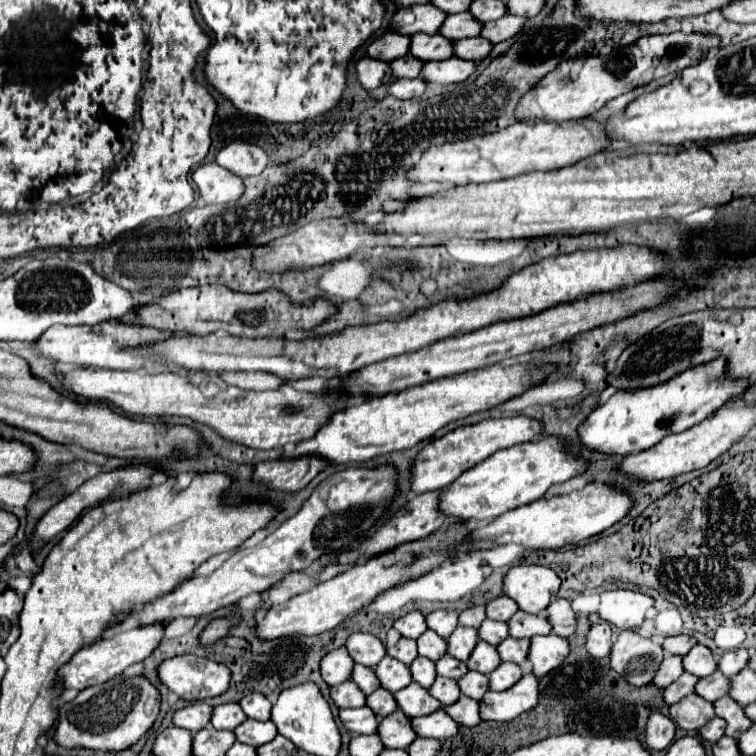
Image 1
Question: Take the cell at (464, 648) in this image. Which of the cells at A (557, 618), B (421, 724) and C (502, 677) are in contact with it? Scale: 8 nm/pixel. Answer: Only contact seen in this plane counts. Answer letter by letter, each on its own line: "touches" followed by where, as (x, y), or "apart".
A: apart
B: apart
C: apart

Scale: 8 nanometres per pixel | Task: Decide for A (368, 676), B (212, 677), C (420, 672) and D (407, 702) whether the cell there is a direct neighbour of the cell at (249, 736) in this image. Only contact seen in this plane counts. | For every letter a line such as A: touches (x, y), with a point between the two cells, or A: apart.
A: apart
B: apart
C: apart
D: apart

